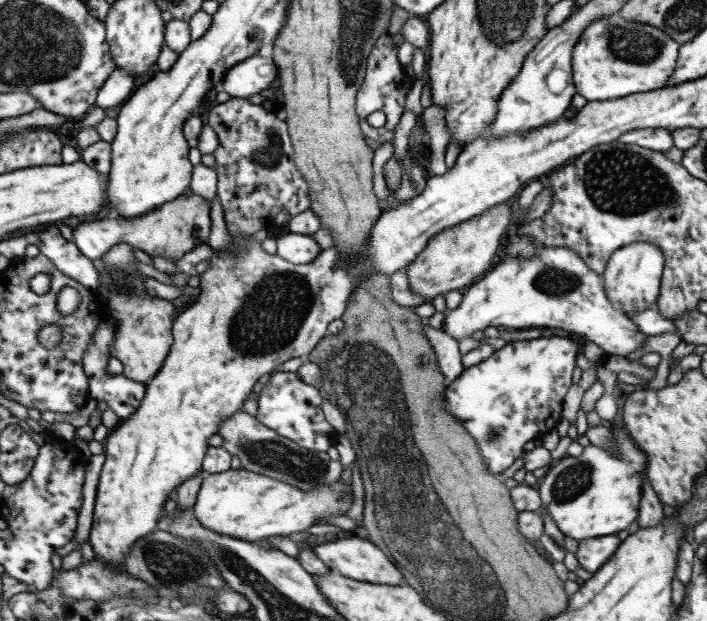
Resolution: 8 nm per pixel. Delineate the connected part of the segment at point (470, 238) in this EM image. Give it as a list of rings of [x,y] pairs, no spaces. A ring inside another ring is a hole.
[[[502,202],[466,222],[440,230],[440,233],[428,240],[423,252],[406,267],[410,290],[416,292],[416,296],[432,301],[438,294],[445,295],[452,290],[466,290],[472,286],[493,266],[494,257],[498,247],[503,244],[503,234],[507,232],[511,218],[510,205]]]

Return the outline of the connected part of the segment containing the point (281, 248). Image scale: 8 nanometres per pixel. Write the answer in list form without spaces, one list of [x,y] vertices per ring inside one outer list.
[[[284,232],[276,239],[277,256],[292,264],[309,264],[323,252],[312,235]]]

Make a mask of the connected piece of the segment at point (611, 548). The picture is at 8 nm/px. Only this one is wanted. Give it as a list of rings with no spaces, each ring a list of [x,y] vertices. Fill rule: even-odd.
[[[617,535],[590,538],[578,543],[576,556],[580,566],[588,572],[596,572],[616,552],[623,541]]]

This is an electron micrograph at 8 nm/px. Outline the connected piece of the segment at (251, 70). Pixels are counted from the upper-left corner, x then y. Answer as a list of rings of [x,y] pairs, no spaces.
[[[254,55],[238,62],[224,73],[219,90],[231,97],[248,98],[270,88],[270,84],[279,76],[273,58]]]

